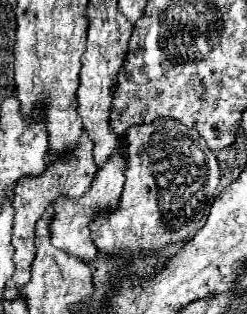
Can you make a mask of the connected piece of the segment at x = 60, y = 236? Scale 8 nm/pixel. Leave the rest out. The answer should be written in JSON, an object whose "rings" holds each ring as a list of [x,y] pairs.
{"rings":[[[119,155],[111,157],[105,163],[105,167],[99,171],[99,175],[95,177],[91,189],[81,199],[77,199],[77,201],[59,199],[55,203],[55,219],[51,223],[51,243],[57,249],[63,249],[69,255],[75,255],[85,263],[91,263],[97,257],[97,247],[91,241],[89,223],[93,221],[95,213],[103,213],[103,209],[115,209],[115,205],[119,203],[119,193],[123,191],[123,183],[125,183],[125,175],[123,175],[125,165],[127,163]]]}

